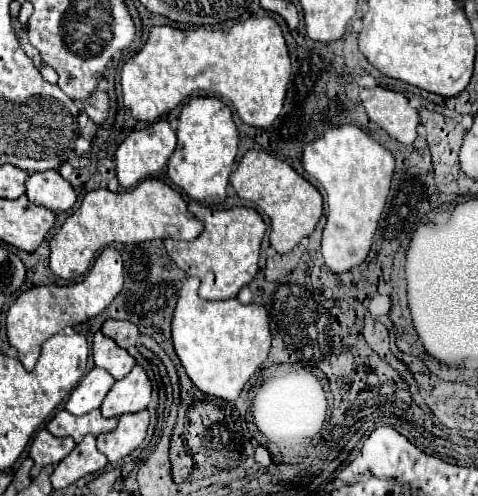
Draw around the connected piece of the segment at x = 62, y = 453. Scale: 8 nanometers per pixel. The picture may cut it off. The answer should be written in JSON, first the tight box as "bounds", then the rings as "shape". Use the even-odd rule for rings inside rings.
{"bounds":[29,428,75,478],"shape":[[[45,428],[39,430],[29,448],[29,456],[35,462],[31,468],[31,478],[35,478],[43,466],[61,462],[73,448],[75,448],[75,442],[71,438],[57,438],[57,436],[51,436]]]}

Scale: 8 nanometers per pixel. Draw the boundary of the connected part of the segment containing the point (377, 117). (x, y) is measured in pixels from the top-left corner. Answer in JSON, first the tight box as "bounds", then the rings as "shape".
{"bounds":[359,88,419,144],"shape":[[[363,88],[359,92],[361,104],[371,122],[383,128],[391,138],[401,144],[411,144],[417,138],[419,114],[407,102],[407,98],[393,90]]]}

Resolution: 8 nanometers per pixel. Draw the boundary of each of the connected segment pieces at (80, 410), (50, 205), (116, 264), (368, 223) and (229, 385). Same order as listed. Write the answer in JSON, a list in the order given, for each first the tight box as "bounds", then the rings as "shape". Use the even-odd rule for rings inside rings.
[{"bounds":[65,368,115,416],"shape":[[[93,368],[85,374],[85,378],[79,380],[79,386],[71,392],[65,410],[69,410],[75,416],[83,416],[99,408],[113,382],[115,380],[109,372],[103,372],[103,368]]]},{"bounds":[27,170,77,212],"shape":[[[55,170],[35,172],[27,178],[27,198],[51,212],[67,212],[73,208],[77,196],[67,180],[63,180]]]},{"bounds":[5,246,123,370],"shape":[[[107,246],[95,258],[91,270],[81,282],[71,286],[33,286],[21,292],[21,296],[9,306],[5,314],[5,324],[7,324],[7,340],[19,352],[23,368],[33,370],[41,346],[47,338],[61,332],[65,326],[75,326],[101,314],[111,304],[111,300],[121,292],[121,288],[123,288],[121,254],[115,248]]]},{"bounds":[301,124,395,274],"shape":[[[347,124],[329,128],[323,136],[309,142],[303,148],[301,164],[303,170],[313,176],[327,192],[329,214],[321,242],[323,260],[335,274],[347,272],[359,266],[369,254],[377,222],[389,194],[395,158],[363,130]]]},{"bounds":[171,278,271,402],"shape":[[[187,278],[179,290],[171,320],[173,348],[193,386],[203,394],[233,402],[269,354],[271,330],[267,312],[259,304],[241,304],[237,298],[207,302],[199,298],[197,290],[199,278]]]}]

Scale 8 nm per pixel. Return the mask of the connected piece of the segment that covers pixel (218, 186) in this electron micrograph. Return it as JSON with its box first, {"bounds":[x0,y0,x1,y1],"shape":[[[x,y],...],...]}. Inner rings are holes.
{"bounds":[167,96,237,204],"shape":[[[197,96],[183,104],[177,124],[177,148],[167,160],[169,180],[189,198],[201,204],[221,204],[229,176],[235,170],[237,156],[237,126],[227,104],[213,96]]]}

